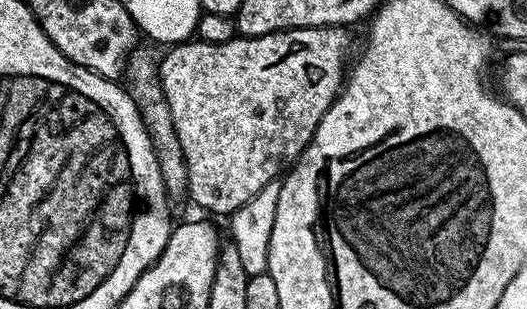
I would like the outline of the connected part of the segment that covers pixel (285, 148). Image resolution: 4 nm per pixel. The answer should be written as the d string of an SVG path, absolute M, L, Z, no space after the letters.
M344 26L340 27L290 27L288 31L272 31L266 35L260 35L258 39L248 37L234 37L226 43L202 43L200 41L186 41L168 48L169 51L162 59L159 59L157 78L161 85L161 92L165 103L169 106L171 121L175 125L175 133L179 137L179 145L183 149L185 168L187 169L187 185L185 190L188 198L193 198L205 211L213 215L232 216L239 210L263 185L267 185L282 173L288 172L293 164L300 160L305 152L305 146L313 140L315 129L319 121L327 113L327 109L333 104L343 87L343 80L347 75L347 62L345 54L349 51L349 35Z

